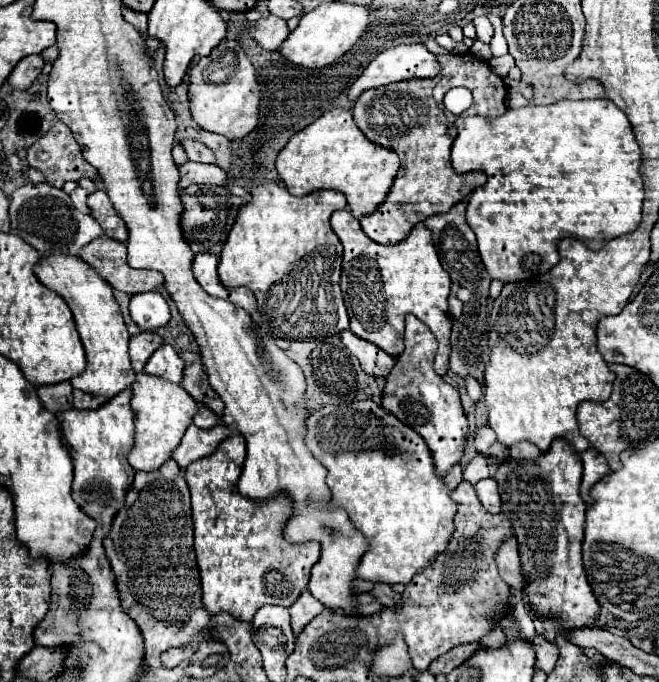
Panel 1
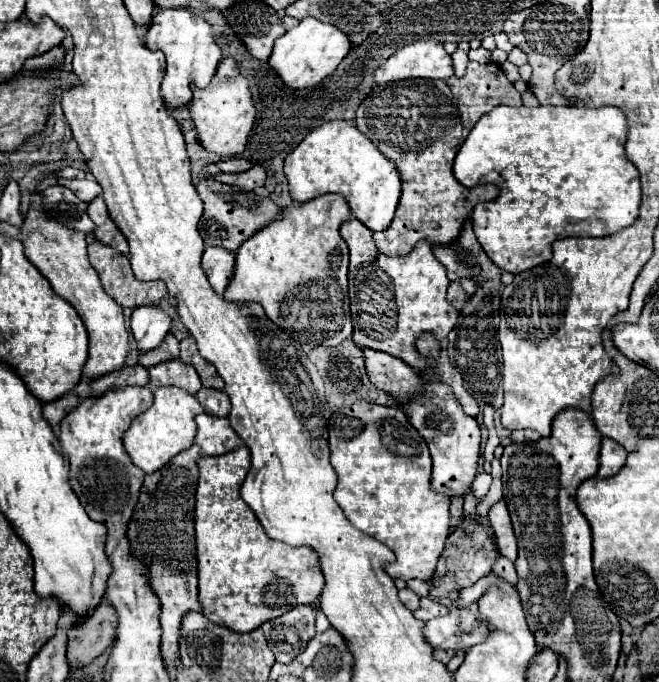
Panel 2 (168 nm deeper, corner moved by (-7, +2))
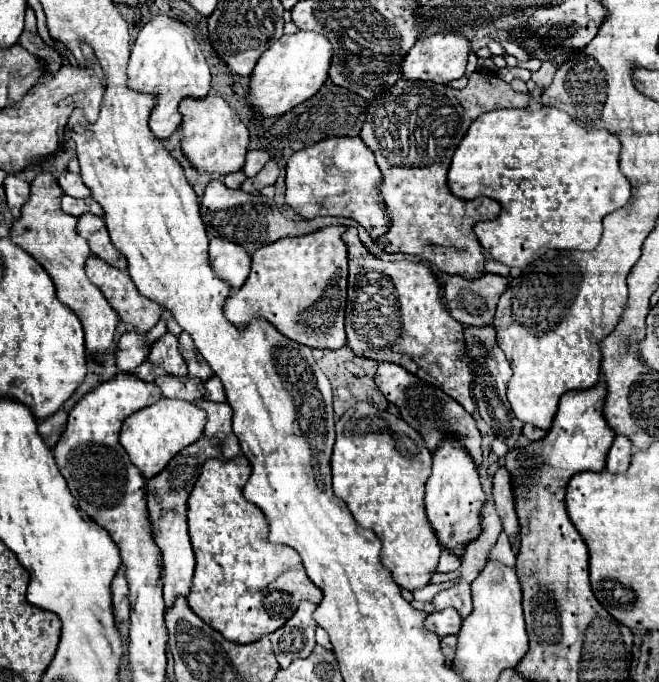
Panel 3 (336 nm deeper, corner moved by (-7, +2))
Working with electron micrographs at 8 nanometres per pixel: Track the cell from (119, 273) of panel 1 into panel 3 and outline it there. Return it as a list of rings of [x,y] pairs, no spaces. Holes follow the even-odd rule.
[[[89,257],[87,263],[85,263],[85,273],[87,273],[87,279],[97,285],[97,289],[105,295],[105,299],[109,301],[109,305],[117,311],[119,319],[127,325],[131,325],[131,329],[135,329],[137,333],[147,333],[159,319],[161,319],[161,305],[157,305],[155,301],[149,301],[147,297],[143,297],[135,283],[131,281],[129,273],[127,271],[119,271],[119,269],[113,269],[111,265],[107,265],[105,261],[101,261],[99,257]]]

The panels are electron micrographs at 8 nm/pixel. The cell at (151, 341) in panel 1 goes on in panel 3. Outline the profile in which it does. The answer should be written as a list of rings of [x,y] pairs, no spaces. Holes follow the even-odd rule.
[[[167,333],[161,341],[157,341],[147,357],[153,365],[163,367],[173,377],[187,377],[187,365],[177,349],[177,337],[173,333]]]

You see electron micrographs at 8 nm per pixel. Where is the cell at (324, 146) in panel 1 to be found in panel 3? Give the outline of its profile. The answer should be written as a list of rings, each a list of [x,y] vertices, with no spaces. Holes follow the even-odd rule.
[[[331,137],[329,141],[319,141],[317,145],[307,145],[299,153],[291,155],[287,161],[287,205],[293,207],[295,213],[299,213],[303,219],[315,219],[325,215],[349,217],[357,221],[361,227],[365,227],[373,239],[385,235],[391,225],[379,191],[379,183],[381,171],[377,169],[375,155],[359,137]]]

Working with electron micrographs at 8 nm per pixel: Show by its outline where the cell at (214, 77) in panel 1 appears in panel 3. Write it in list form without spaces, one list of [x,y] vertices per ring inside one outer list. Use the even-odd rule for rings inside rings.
[[[209,95],[201,101],[185,99],[179,105],[181,121],[181,151],[189,159],[189,163],[201,175],[221,175],[241,171],[245,165],[245,153],[249,145],[249,131],[239,121],[229,103],[219,95]]]

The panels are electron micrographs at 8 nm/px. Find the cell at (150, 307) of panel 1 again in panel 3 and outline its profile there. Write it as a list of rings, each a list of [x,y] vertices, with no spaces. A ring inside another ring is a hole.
[[[127,331],[119,341],[117,341],[117,351],[115,351],[115,363],[121,371],[133,371],[139,367],[147,353],[149,347],[145,343],[145,335],[139,335],[135,331]]]

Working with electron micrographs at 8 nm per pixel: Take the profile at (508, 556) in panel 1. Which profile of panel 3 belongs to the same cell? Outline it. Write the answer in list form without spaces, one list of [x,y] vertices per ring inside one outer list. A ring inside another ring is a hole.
[[[499,467],[493,475],[493,499],[495,499],[497,513],[503,521],[505,533],[511,539],[515,539],[513,541],[513,551],[517,553],[517,549],[519,549],[519,543],[517,543],[519,521],[517,521],[517,511],[515,511],[515,497],[513,497],[513,489],[511,489],[511,477],[509,477],[509,471],[505,467]]]

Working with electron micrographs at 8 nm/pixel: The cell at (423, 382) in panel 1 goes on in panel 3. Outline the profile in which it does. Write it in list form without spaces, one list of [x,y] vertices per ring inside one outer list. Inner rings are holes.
[[[445,439],[433,455],[433,473],[427,481],[427,491],[425,491],[427,517],[443,549],[447,549],[459,559],[463,557],[465,547],[471,541],[475,541],[483,531],[481,527],[483,503],[485,503],[485,493],[481,489],[479,473],[473,459],[469,459],[467,451],[457,439]]]

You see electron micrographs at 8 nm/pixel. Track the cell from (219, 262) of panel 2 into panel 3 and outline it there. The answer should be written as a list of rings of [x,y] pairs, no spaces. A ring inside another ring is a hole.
[[[213,237],[209,245],[209,257],[215,273],[233,285],[237,291],[251,273],[251,255],[241,245],[221,237]]]

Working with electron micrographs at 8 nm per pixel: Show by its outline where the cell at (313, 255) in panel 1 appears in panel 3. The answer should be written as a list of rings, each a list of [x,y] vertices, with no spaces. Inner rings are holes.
[[[337,225],[305,237],[287,237],[257,249],[251,255],[249,279],[225,301],[225,317],[237,329],[261,317],[301,345],[317,349],[343,347],[343,313],[347,303],[347,245],[341,239],[343,233],[345,227]]]

